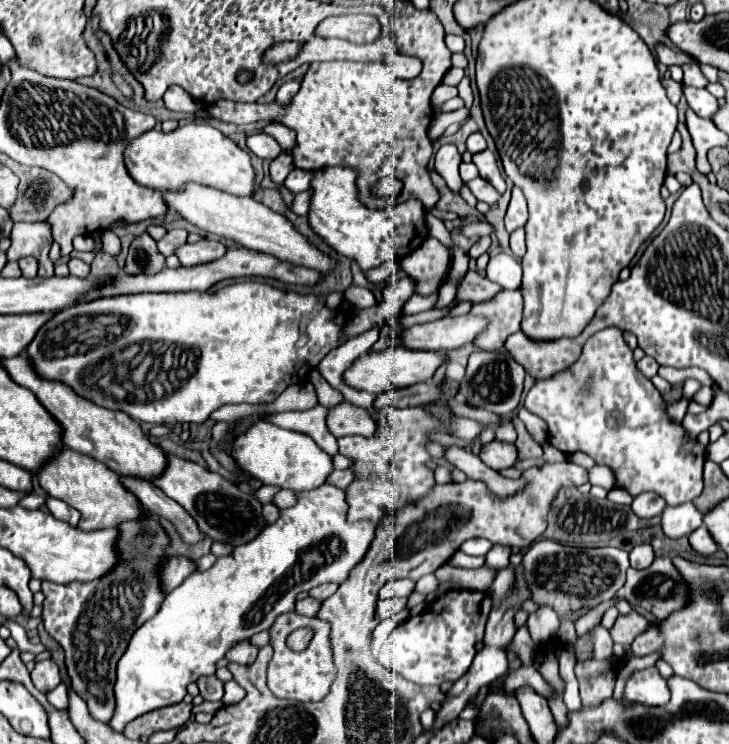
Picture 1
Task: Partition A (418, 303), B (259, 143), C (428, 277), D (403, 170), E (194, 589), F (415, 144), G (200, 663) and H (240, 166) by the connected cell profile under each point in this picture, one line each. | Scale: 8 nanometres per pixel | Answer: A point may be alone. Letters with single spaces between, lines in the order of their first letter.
A
B
C
D F
E G
H

